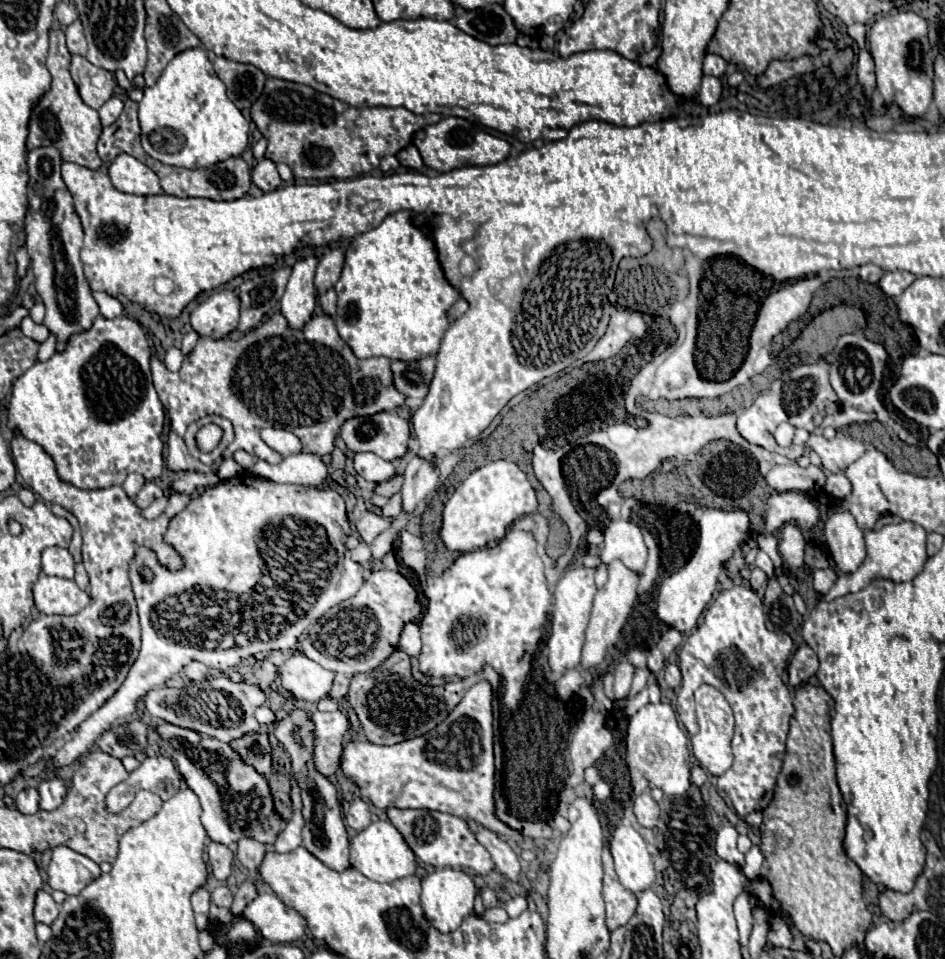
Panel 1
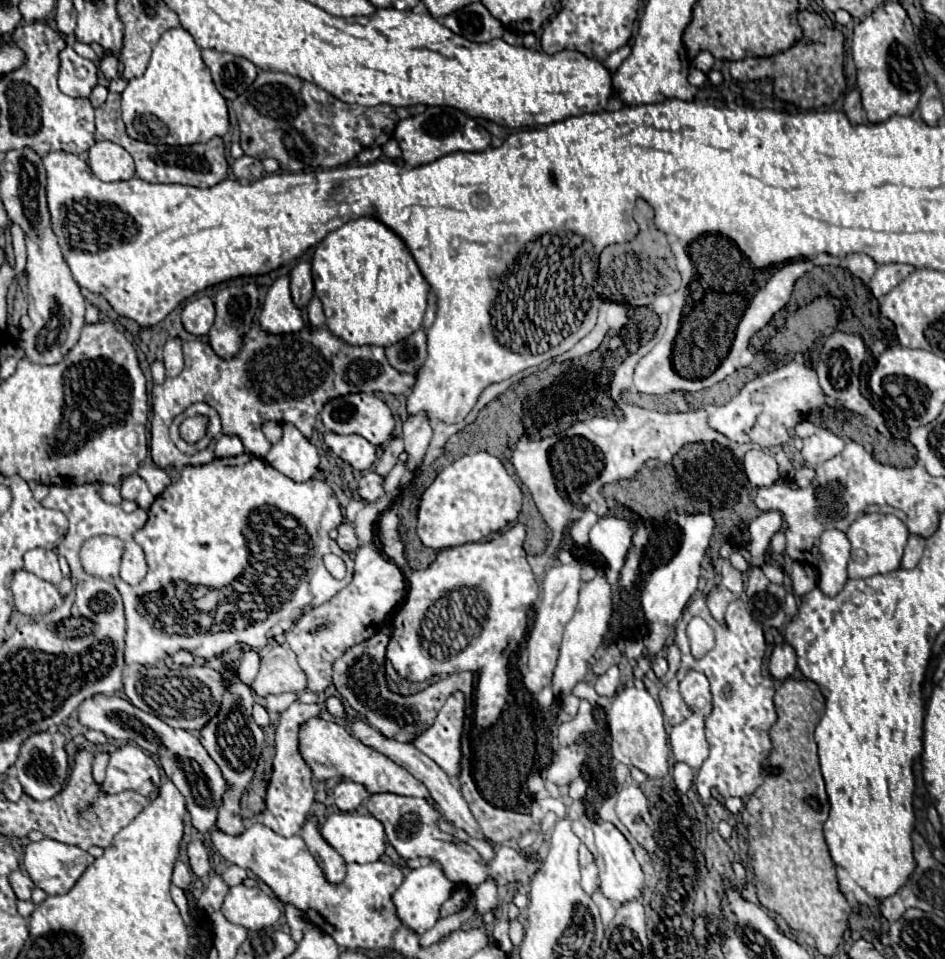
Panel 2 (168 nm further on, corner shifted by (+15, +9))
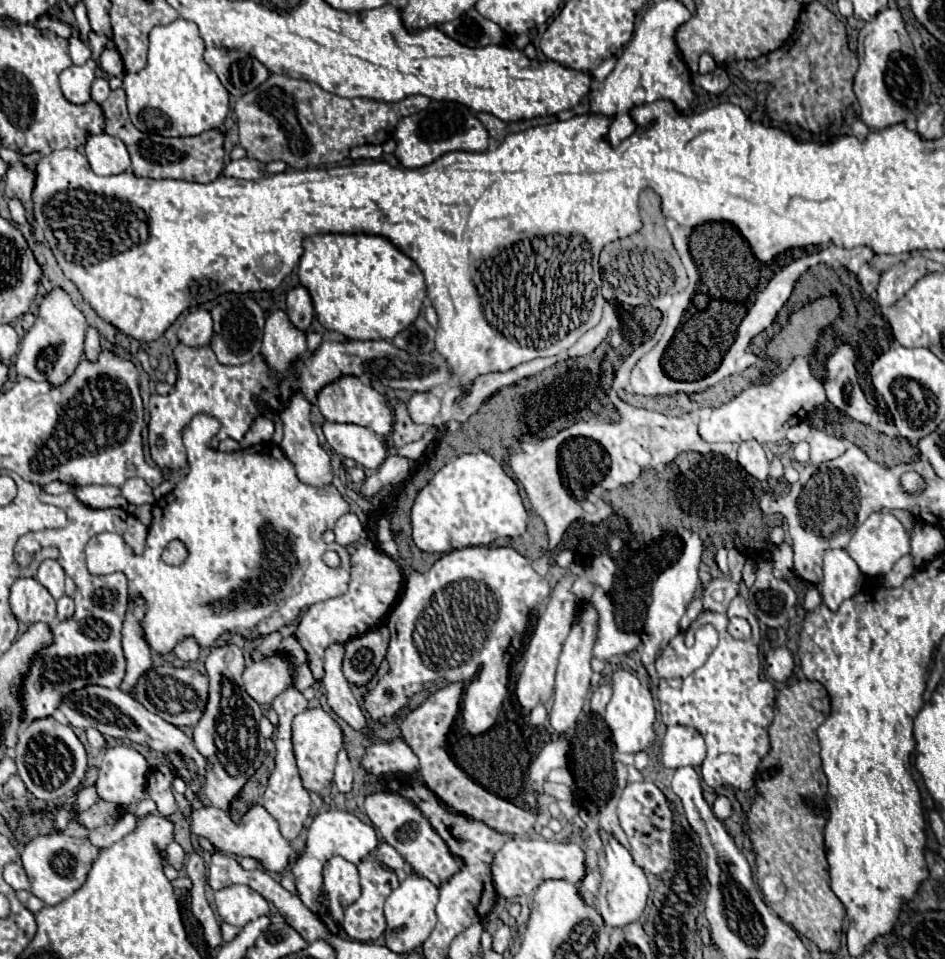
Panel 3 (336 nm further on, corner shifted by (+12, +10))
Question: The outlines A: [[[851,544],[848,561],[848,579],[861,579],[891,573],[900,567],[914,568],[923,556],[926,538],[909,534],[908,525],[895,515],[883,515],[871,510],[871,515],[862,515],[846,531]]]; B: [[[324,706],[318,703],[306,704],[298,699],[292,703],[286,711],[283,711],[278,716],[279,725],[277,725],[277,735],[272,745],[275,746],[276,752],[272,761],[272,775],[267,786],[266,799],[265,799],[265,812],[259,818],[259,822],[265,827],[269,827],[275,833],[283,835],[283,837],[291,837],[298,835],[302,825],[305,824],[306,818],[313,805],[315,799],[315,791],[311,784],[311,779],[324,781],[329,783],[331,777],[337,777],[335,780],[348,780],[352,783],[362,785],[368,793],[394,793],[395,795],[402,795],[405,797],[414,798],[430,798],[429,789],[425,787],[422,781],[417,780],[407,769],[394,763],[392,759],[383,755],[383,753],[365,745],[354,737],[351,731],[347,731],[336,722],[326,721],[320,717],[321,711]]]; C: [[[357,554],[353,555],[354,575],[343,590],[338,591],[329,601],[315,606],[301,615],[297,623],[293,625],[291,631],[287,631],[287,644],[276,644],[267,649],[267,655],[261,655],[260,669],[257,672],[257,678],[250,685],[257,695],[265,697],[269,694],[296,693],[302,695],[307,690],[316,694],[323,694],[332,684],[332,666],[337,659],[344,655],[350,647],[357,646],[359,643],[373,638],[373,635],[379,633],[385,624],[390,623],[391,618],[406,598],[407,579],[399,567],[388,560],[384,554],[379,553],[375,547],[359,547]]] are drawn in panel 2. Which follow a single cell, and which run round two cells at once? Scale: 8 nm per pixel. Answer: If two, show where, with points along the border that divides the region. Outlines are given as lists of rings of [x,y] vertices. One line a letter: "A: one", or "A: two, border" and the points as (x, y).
A: two, border (909, 534), (903, 550), (900, 566)
B: two, border (319, 717), (306, 721), (298, 734), (300, 755), (312, 772), (313, 778)
C: two, border (287, 643), (306, 676), (307, 689)

